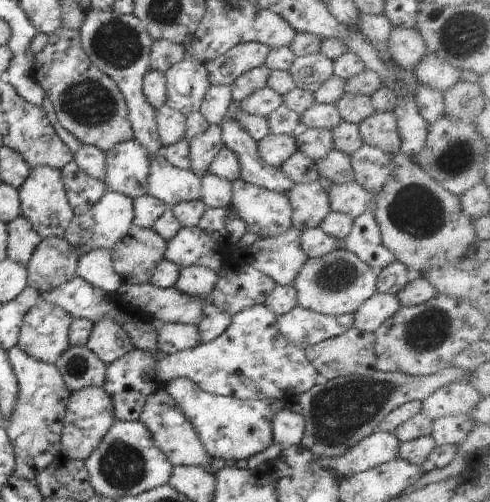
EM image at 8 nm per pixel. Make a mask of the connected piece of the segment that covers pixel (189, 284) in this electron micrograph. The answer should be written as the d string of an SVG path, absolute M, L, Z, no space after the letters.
M194 265L182 268L175 289L189 295L189 297L203 297L207 300L215 287L216 281L216 271Z

